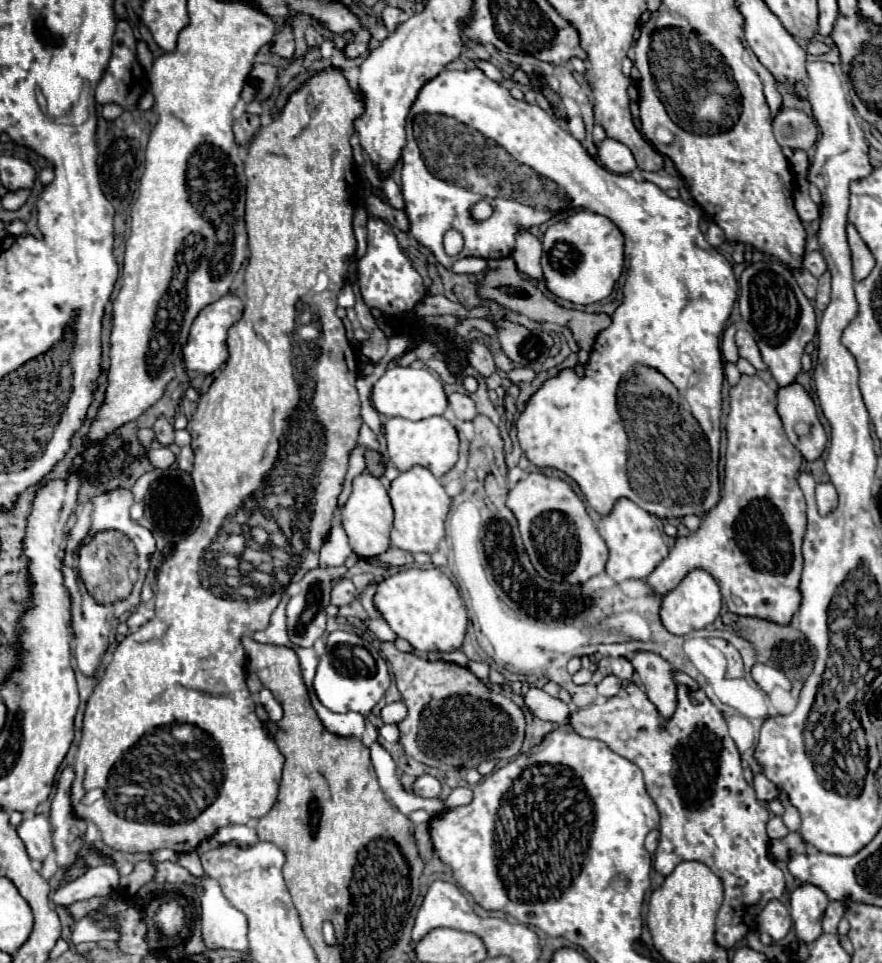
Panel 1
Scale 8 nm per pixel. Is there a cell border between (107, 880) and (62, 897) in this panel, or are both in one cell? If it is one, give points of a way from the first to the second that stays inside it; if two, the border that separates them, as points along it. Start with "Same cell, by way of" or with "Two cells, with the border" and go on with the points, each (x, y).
Same cell, by way of (79, 887)

